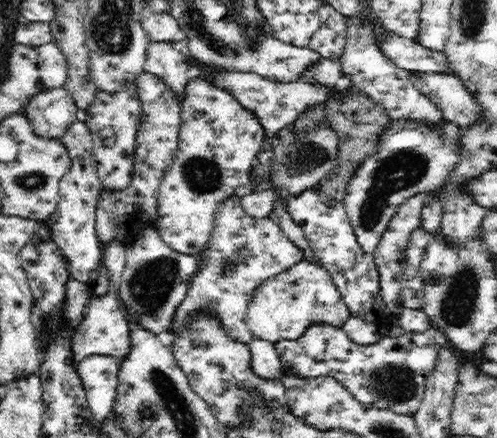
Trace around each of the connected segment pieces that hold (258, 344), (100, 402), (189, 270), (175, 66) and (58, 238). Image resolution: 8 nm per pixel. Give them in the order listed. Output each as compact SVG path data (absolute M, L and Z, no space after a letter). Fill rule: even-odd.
M253 337L247 343L250 347L250 363L253 372L264 379L275 379L282 377L282 361L273 343Z
M104 355L83 358L77 371L86 389L88 406L94 419L105 421L114 406L118 388L119 359Z
M147 229L142 234L129 240L126 244L126 266L122 273L122 278L117 288L120 289L118 295L124 304L128 306L128 314L130 314L130 320L139 324L144 330L153 332L158 335L160 332L169 332L172 330L172 322L174 322L174 316L176 316L176 308L184 302L188 293L188 284L192 280L192 276L200 270L203 262L199 258L198 254L189 255L182 254L180 252L173 251L168 247L166 242L162 241L157 229Z
M151 41L146 52L143 66L144 73L154 74L161 78L175 94L185 97L188 79L189 61L178 50L174 49L173 41Z
M76 120L60 139L68 151L71 165L69 171L60 178L56 212L46 221L51 232L50 238L69 260L70 276L73 280L88 284L90 272L98 270L104 263L104 246L95 228L95 210L102 183L93 163L93 136L84 122Z

